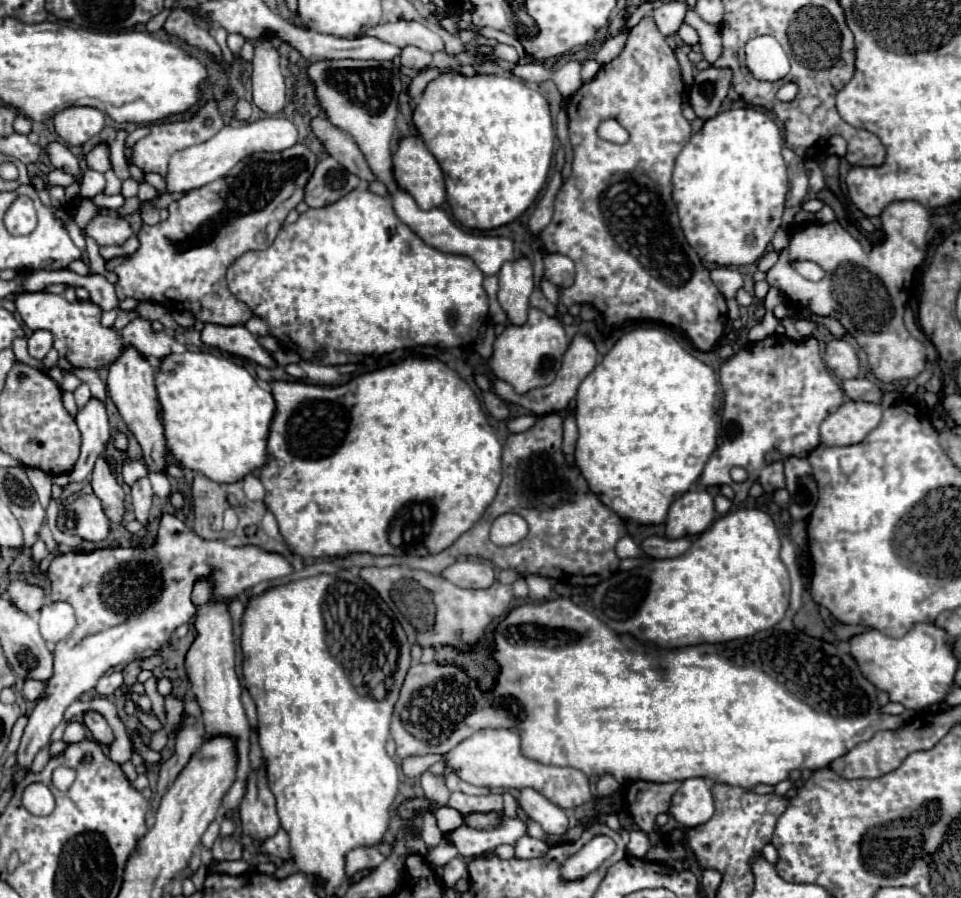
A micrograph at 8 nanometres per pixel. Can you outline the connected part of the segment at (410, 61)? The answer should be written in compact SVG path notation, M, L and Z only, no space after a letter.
M405 46L401 50L401 66L407 66L407 68L417 68L417 70L423 70L429 66L431 62L431 54L429 52L423 52L419 50L417 46Z

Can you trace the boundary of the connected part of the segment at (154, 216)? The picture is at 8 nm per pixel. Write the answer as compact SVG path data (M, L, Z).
M141 202L141 218L145 224L157 224L159 222L159 210L153 202Z

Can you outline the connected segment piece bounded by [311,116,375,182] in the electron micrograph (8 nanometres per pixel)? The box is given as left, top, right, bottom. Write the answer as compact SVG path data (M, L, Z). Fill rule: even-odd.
M319 116L311 118L311 130L313 130L313 136L325 146L329 156L333 156L347 170L351 170L351 174L355 174L367 182L375 180L361 150L355 146L355 140L349 134L343 134L329 120L319 118Z

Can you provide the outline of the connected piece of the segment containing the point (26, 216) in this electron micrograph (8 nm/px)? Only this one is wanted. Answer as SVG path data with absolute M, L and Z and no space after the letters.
M17 196L15 202L5 212L5 228L13 236L31 234L37 226L37 214L33 208L33 202L27 196Z

